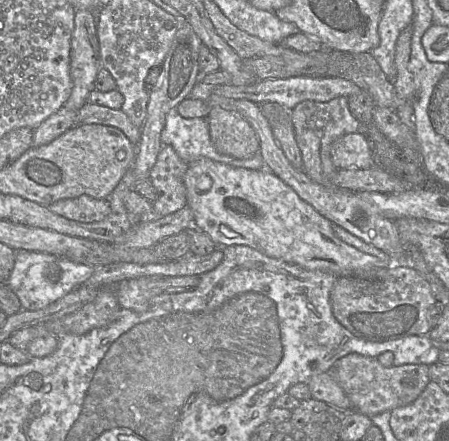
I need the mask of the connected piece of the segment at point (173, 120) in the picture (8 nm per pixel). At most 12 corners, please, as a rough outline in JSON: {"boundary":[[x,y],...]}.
{"boundary":[[171,109],[161,132],[186,163],[209,158],[233,167],[264,168],[260,152],[248,158],[218,153],[206,118]]}

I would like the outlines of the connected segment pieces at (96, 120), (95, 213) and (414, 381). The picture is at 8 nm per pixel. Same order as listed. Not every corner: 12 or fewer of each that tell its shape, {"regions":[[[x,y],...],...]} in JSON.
{"regions":[[[88,101],[78,111],[76,125],[119,128],[137,146],[141,128],[121,109]],[[89,195],[58,200],[49,208],[80,222],[111,212],[108,198]],[[356,353],[327,371],[369,417],[414,402],[425,364]]]}

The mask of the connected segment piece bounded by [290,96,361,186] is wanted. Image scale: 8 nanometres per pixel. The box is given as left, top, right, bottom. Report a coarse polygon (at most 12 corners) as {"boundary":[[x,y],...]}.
{"boundary":[[341,96],[290,110],[303,170],[331,185],[333,143],[360,122]]}

